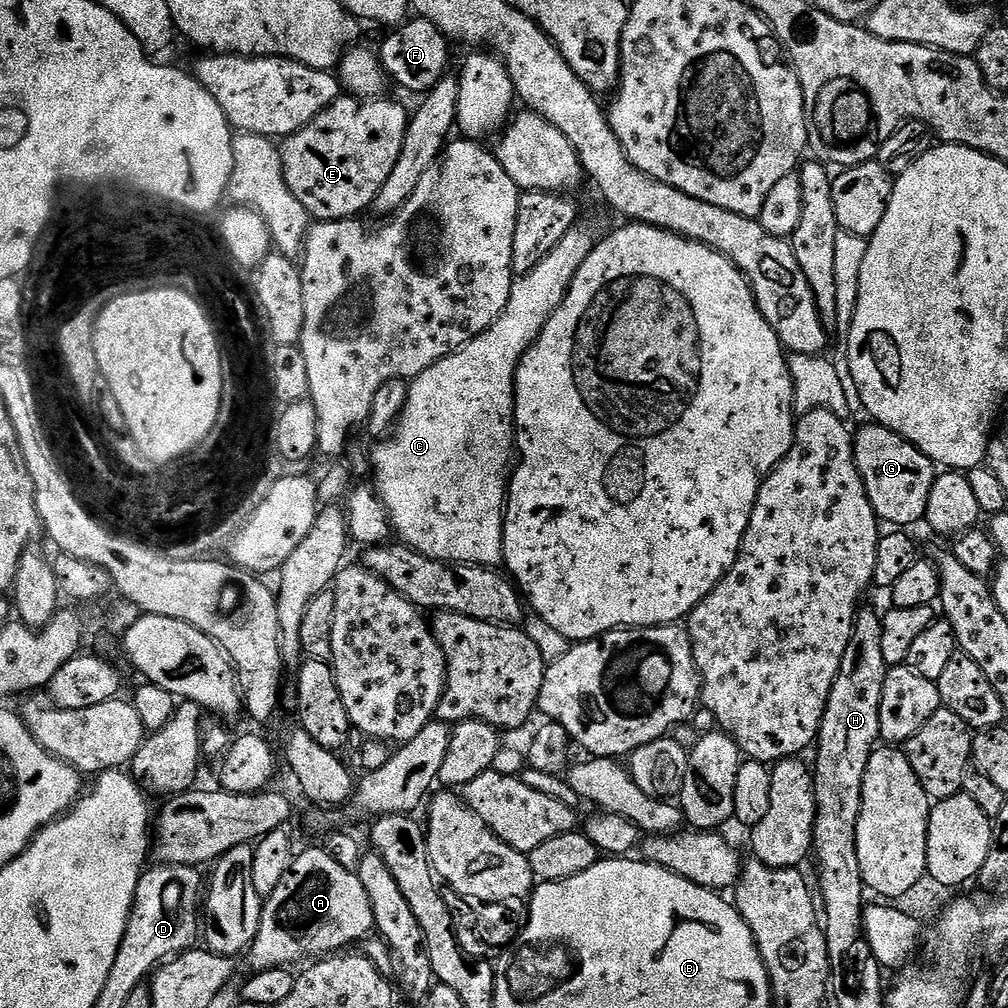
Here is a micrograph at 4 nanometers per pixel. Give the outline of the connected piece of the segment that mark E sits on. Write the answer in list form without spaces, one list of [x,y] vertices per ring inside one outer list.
[[[341,95],[329,108],[322,110],[318,118],[283,141],[280,157],[284,177],[294,198],[306,206],[309,217],[317,221],[350,220],[375,205],[378,190],[382,190],[382,182],[390,178],[390,170],[394,170],[394,162],[398,162],[398,154],[402,154],[402,142],[406,138],[410,119],[409,109],[404,109],[396,100],[384,99]]]

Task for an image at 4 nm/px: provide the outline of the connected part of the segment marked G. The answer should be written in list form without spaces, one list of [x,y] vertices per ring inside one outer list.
[[[868,422],[865,428],[857,427],[852,445],[858,474],[866,486],[870,506],[874,506],[876,519],[888,526],[908,526],[904,524],[921,523],[926,514],[926,502],[930,502],[930,490],[938,475],[938,465],[926,454],[922,454],[922,450],[918,450],[918,446],[914,446],[906,438],[902,438],[902,434],[875,422]]]

